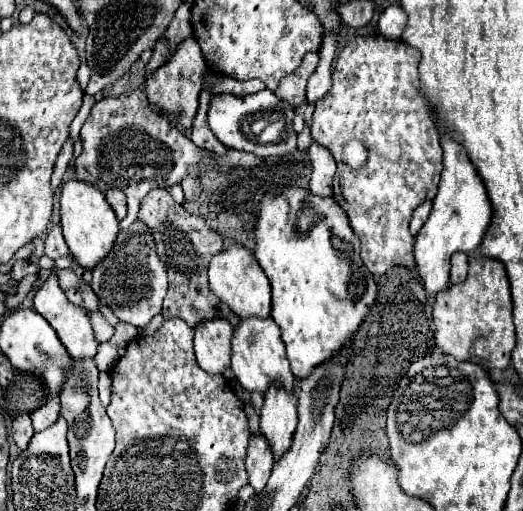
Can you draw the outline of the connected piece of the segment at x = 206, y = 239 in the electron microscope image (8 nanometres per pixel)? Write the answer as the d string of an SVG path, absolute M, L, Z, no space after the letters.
M152 189L152 193L144 197L138 221L148 225L152 237L156 237L156 251L160 253L160 261L166 259L170 287L162 309L164 319L182 317L192 329L204 321L228 319L230 309L208 289L208 275L206 275L210 259L222 251L220 233L212 231L204 223L204 219L188 213L182 205L178 205L170 197L168 189Z

